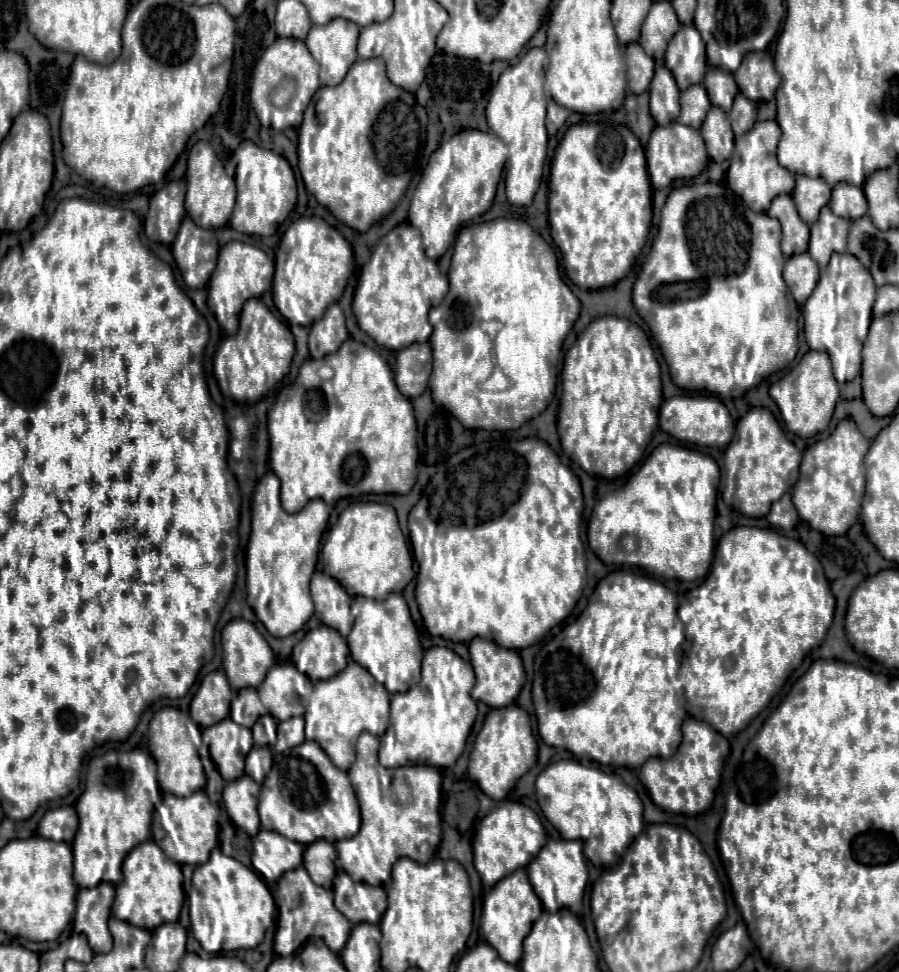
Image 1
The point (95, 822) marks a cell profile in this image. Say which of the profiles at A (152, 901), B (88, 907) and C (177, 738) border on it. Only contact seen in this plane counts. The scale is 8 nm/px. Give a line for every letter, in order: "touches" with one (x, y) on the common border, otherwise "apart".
A: touches (125, 857)
B: touches (97, 885)
C: touches (156, 765)

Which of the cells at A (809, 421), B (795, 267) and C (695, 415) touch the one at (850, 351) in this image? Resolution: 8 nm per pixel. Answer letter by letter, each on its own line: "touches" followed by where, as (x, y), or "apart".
A: touches (830, 363)
B: touches (811, 293)
C: apart

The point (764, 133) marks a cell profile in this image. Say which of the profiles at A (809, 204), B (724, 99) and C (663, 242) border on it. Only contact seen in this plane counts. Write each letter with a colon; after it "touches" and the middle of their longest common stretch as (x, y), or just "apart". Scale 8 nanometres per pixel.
A: touches (794, 184)
B: apart
C: touches (741, 201)

